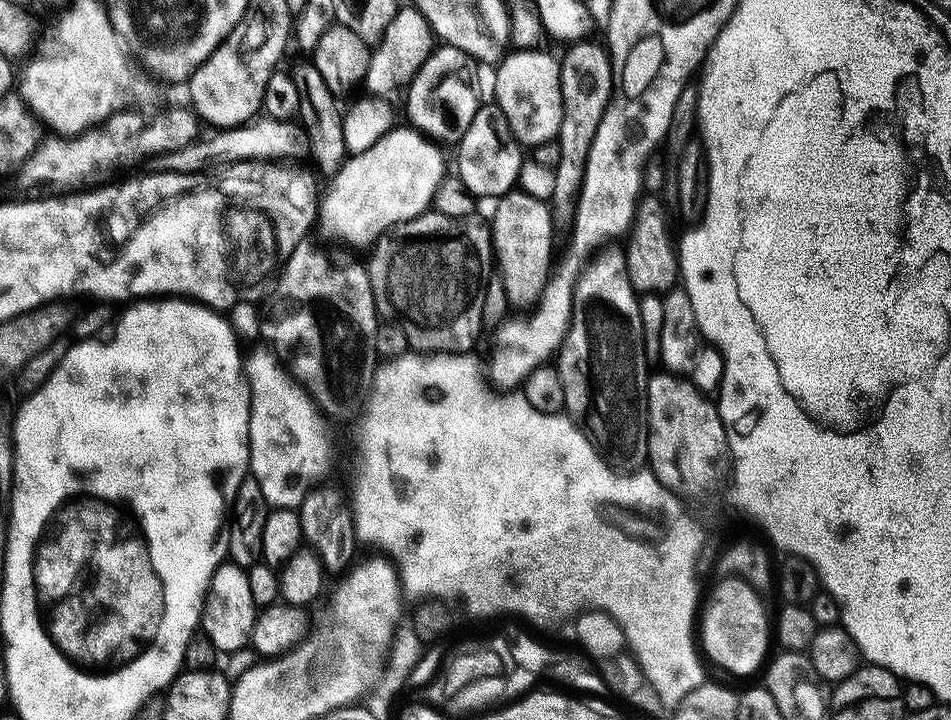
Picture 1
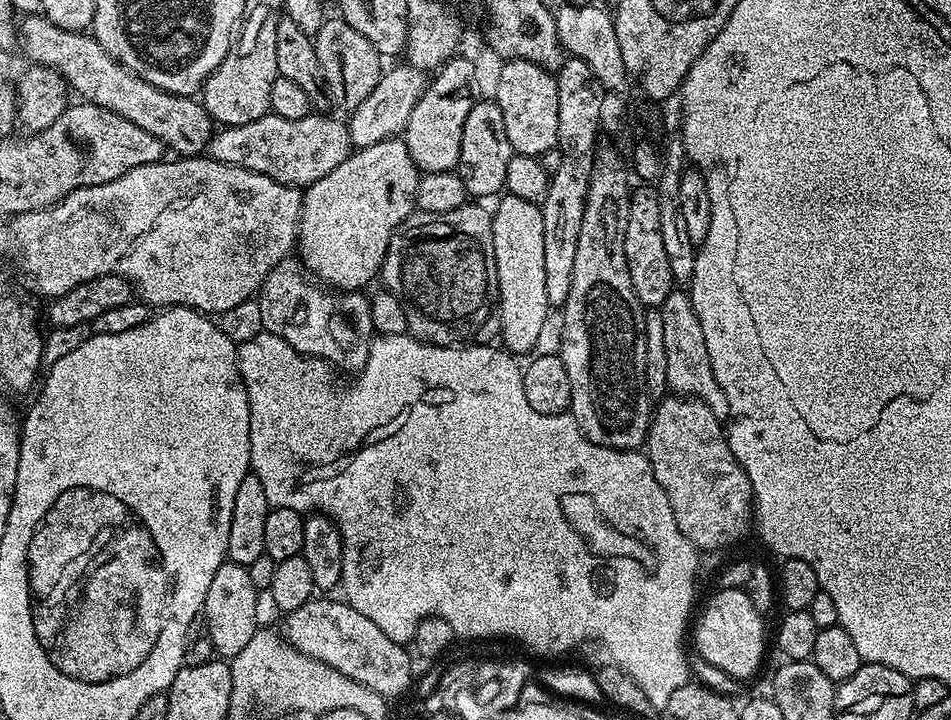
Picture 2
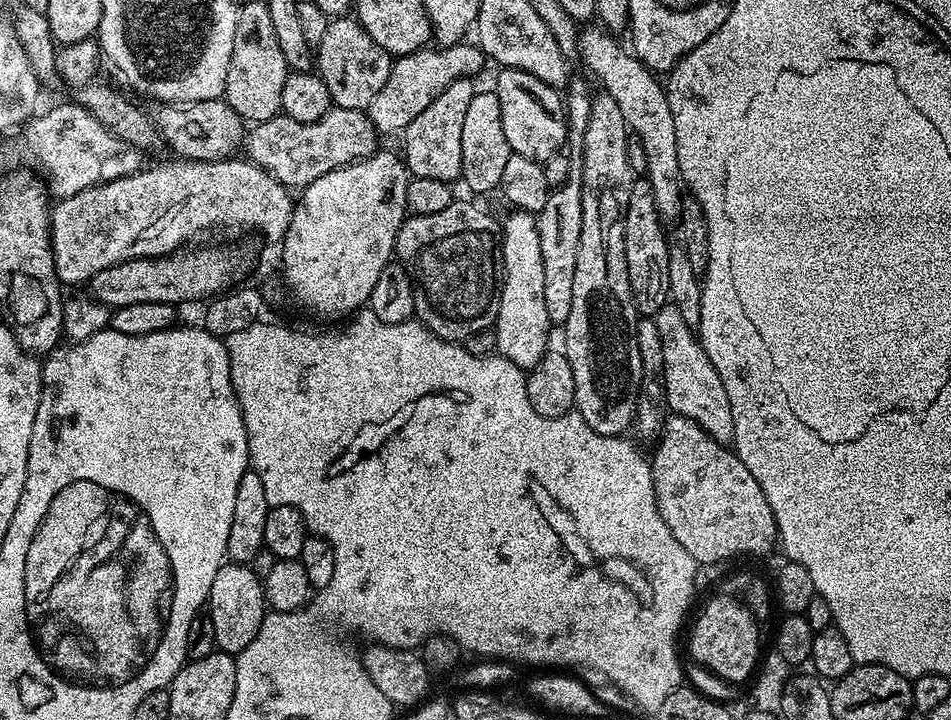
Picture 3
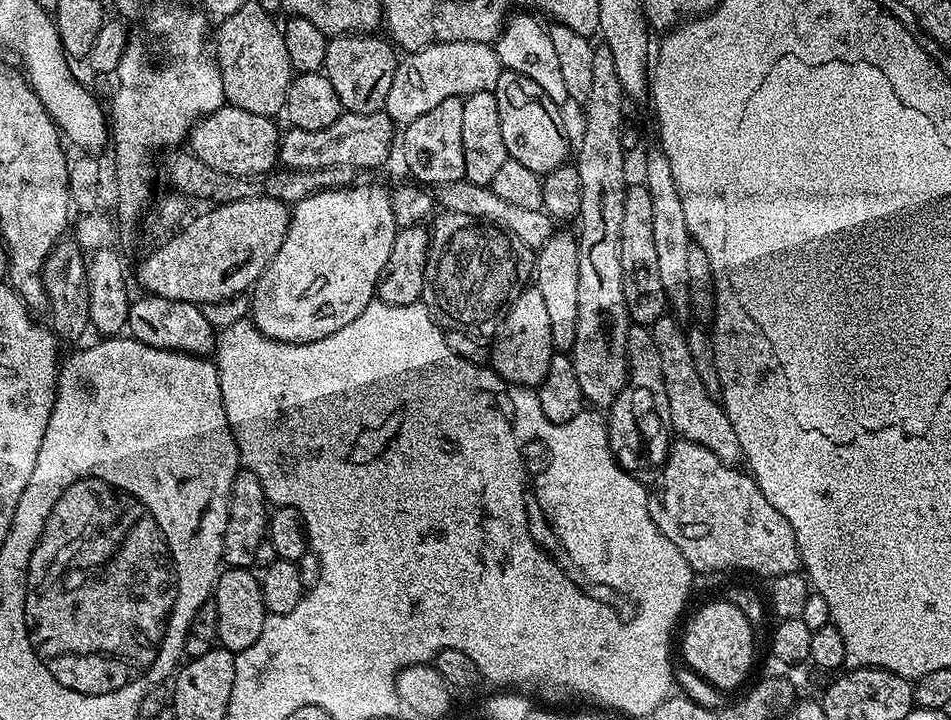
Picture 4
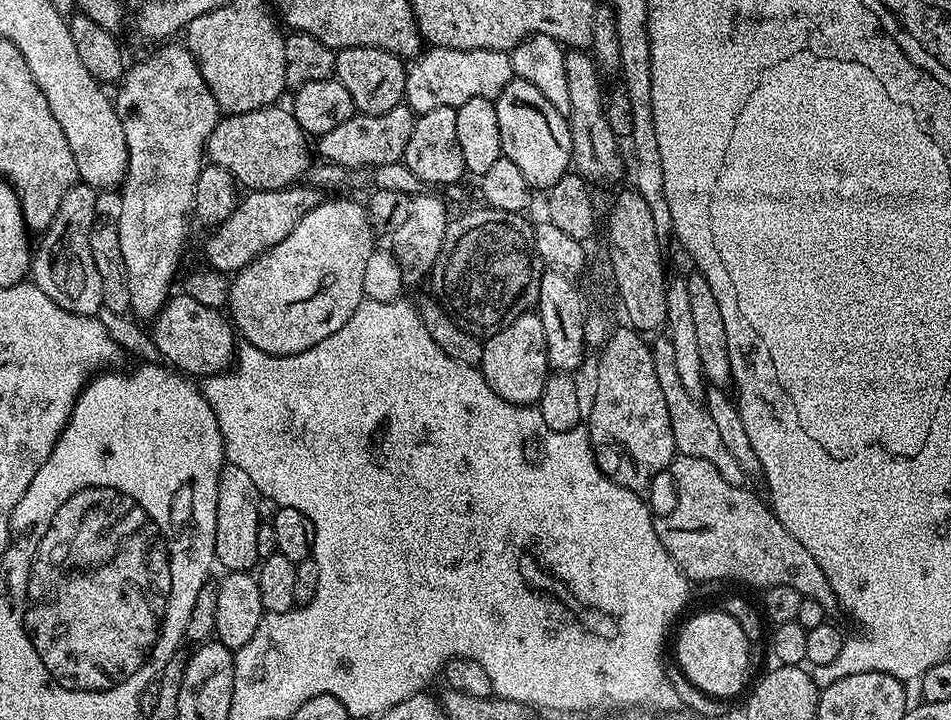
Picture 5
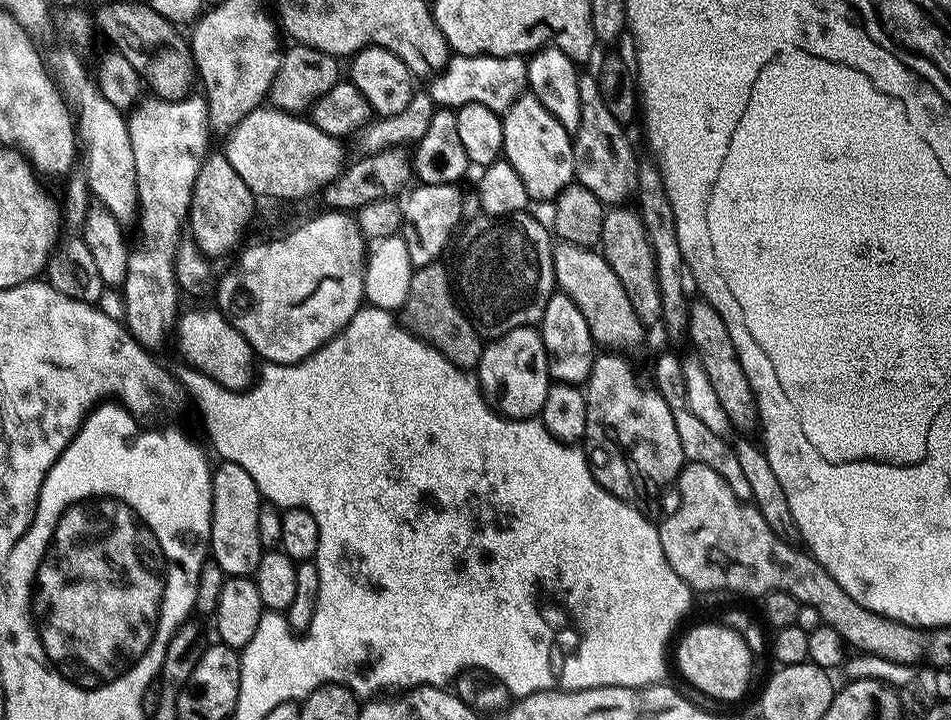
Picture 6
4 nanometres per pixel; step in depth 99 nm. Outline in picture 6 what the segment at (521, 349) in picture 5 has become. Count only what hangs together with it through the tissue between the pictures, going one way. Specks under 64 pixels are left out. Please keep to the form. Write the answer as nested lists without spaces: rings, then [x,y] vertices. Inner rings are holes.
[[[535,327],[510,330],[510,334],[495,337],[480,355],[479,372],[478,383],[481,392],[484,393],[484,399],[501,416],[507,416],[509,420],[531,420],[539,417],[542,406],[546,402],[546,394],[550,387],[550,377],[548,374],[548,352],[544,349],[540,333]]]

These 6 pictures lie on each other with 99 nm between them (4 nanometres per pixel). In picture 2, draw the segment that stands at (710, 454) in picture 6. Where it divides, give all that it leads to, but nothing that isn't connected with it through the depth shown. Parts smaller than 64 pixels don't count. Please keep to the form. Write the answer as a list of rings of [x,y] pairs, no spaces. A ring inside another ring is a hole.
[[[674,290],[659,306],[662,314],[662,338],[666,350],[666,362],[662,372],[668,379],[673,393],[691,396],[701,400],[710,408],[710,414],[721,418],[728,416],[728,403],[722,386],[718,386],[718,378],[712,369],[710,354],[706,350],[706,334],[702,334],[702,326],[698,322],[698,314],[692,305],[691,295],[684,290]]]

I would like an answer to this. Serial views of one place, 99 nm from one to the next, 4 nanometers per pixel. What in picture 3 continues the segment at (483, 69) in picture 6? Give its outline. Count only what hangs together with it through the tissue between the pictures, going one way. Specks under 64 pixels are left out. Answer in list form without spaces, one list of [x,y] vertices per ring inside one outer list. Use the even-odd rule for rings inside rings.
[[[468,42],[449,43],[445,47],[449,47],[445,52],[435,52],[432,46],[425,46],[419,52],[411,52],[393,59],[390,78],[386,78],[386,86],[382,86],[382,90],[378,90],[374,102],[370,102],[370,106],[366,110],[368,117],[372,120],[372,125],[376,127],[377,133],[403,133],[404,128],[410,126],[410,122],[414,122],[414,118],[418,118],[418,114],[422,114],[422,110],[426,110],[426,106],[430,106],[430,102],[434,102],[434,98],[438,98],[438,94],[442,94],[442,90],[446,90],[446,86],[450,86],[450,82],[458,82],[465,78],[476,78],[476,75],[480,72],[480,67],[486,64],[486,57],[475,43],[464,43]]]

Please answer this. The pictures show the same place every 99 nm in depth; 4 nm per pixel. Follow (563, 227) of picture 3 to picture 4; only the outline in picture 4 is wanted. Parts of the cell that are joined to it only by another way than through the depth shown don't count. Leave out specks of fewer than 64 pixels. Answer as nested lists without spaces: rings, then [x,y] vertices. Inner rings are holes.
[[[557,231],[535,253],[534,286],[546,305],[550,318],[550,338],[557,353],[571,353],[574,338],[578,334],[578,262],[579,239],[568,232]]]

